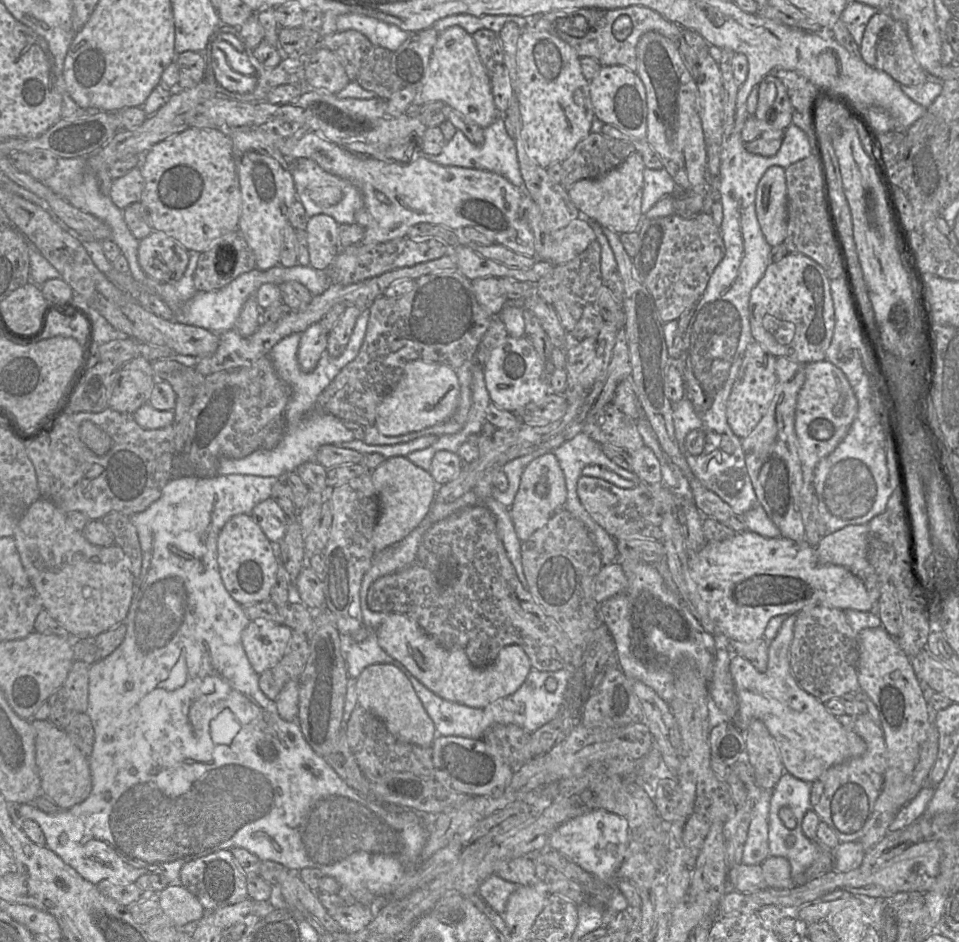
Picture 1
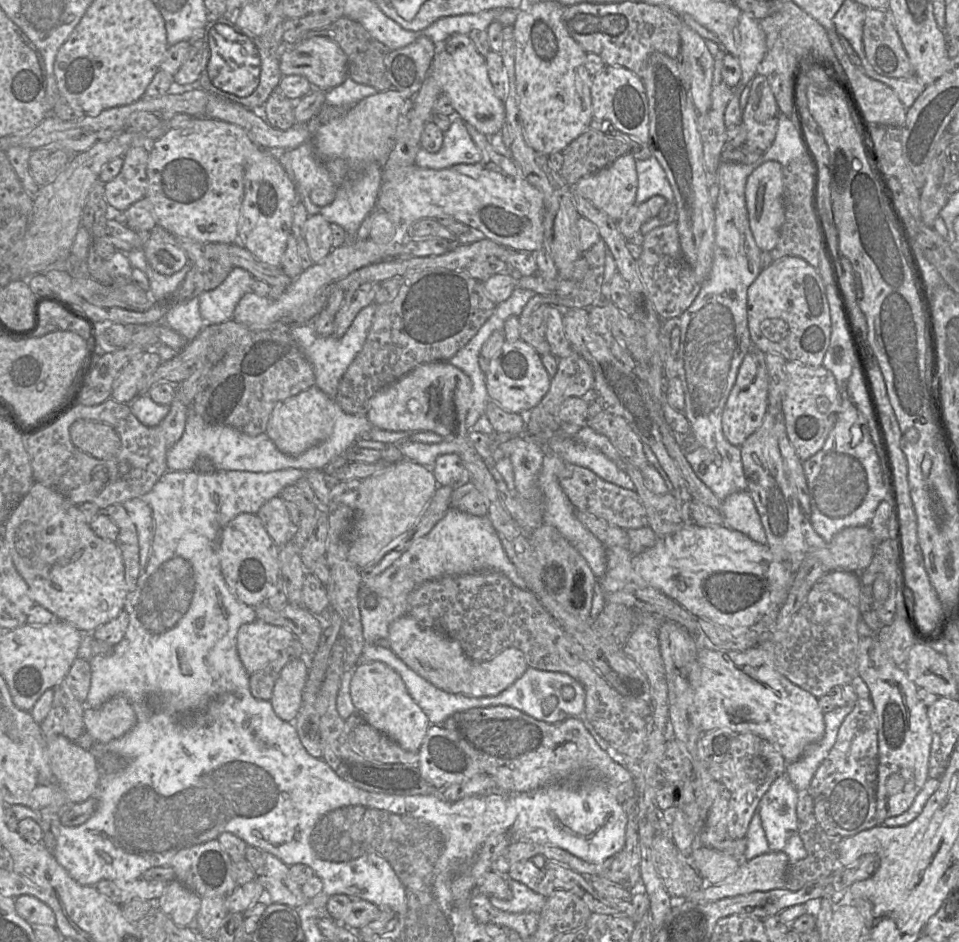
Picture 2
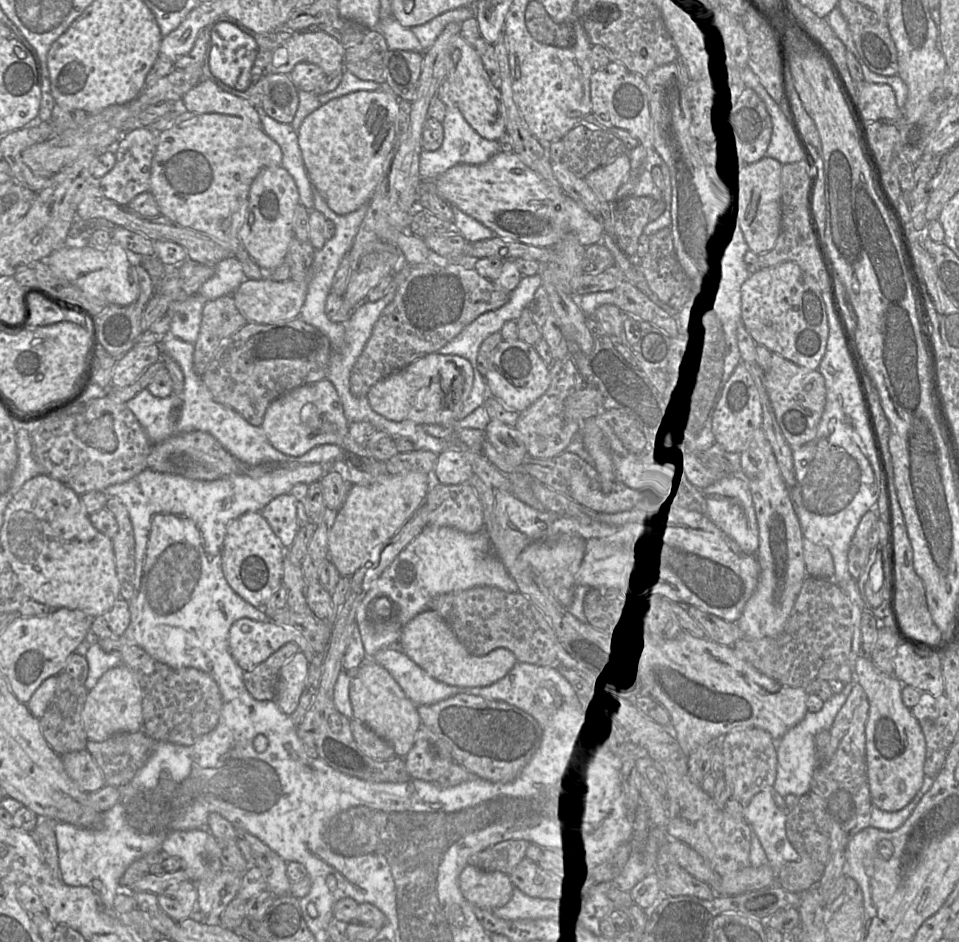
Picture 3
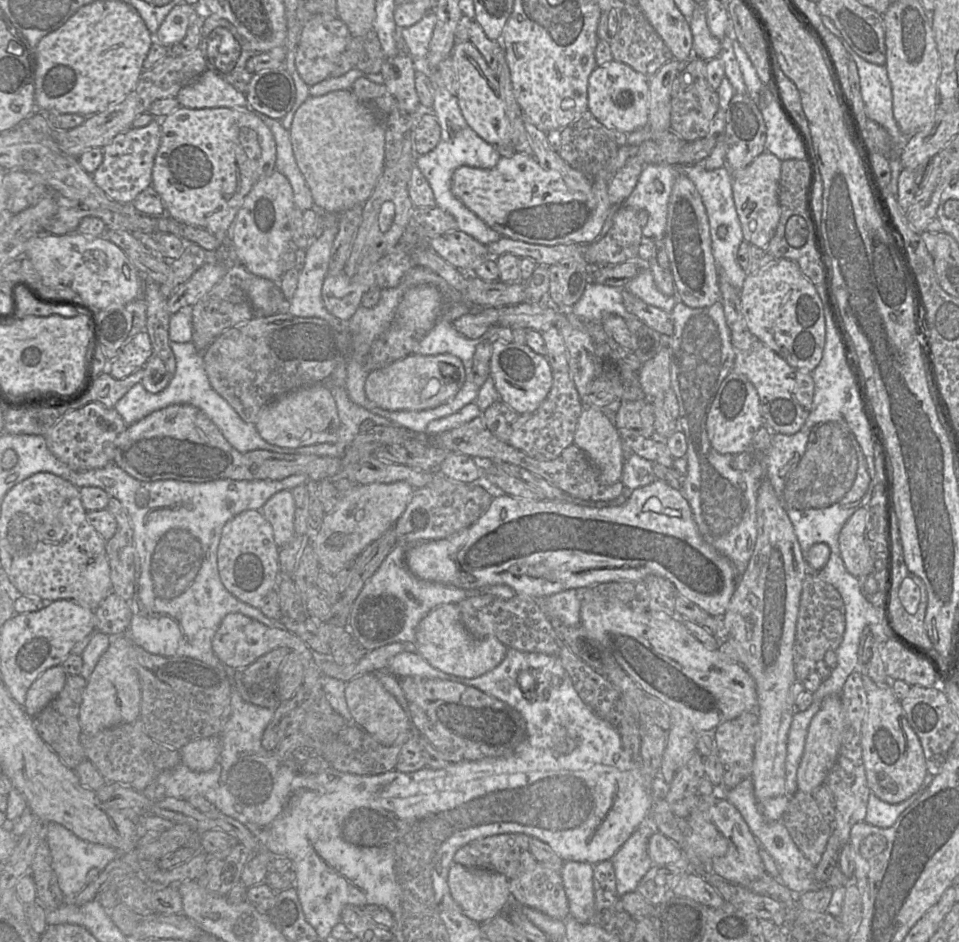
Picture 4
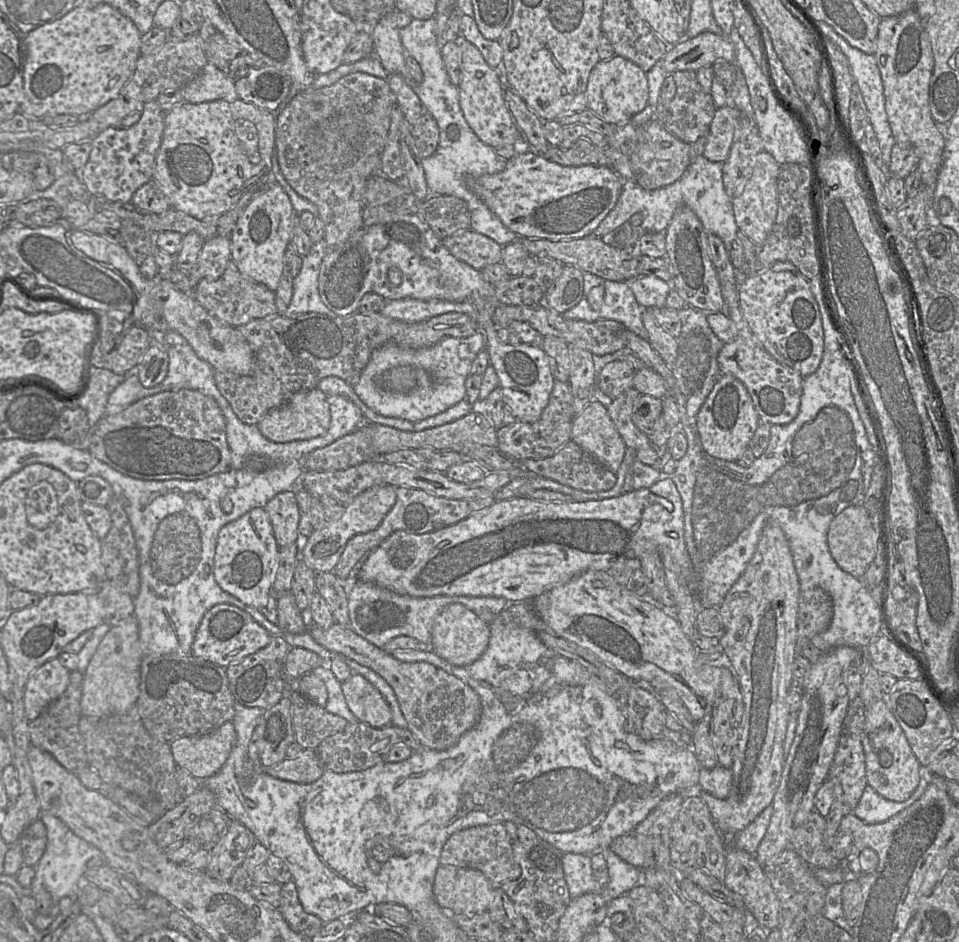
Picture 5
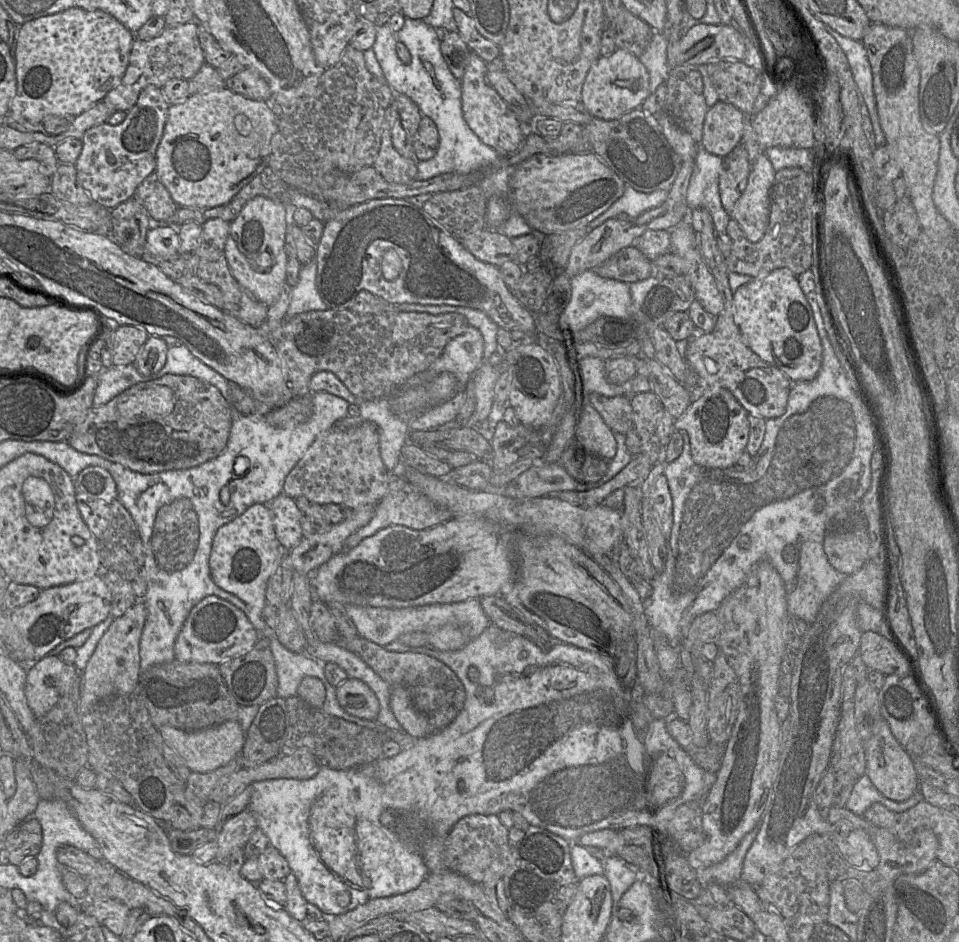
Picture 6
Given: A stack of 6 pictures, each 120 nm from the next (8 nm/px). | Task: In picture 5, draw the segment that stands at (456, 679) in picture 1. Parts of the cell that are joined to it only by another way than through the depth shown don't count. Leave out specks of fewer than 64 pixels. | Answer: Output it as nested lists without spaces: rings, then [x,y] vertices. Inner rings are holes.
[[[462,604],[445,606],[437,615],[432,630],[432,650],[441,658],[455,666],[468,666],[475,662],[486,650],[490,637],[488,623]]]

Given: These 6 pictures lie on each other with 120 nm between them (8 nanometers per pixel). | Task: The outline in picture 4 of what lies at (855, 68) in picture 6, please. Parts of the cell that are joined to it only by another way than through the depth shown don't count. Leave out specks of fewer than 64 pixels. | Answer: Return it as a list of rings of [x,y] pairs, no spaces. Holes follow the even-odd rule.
[[[822,15],[821,20],[822,20],[822,23],[824,24],[824,26],[832,34],[834,34],[841,40],[841,42],[844,45],[845,49],[847,50],[850,58],[852,60],[854,60],[857,65],[859,78],[860,78],[860,85],[861,85],[861,94],[862,94],[862,98],[863,98],[864,105],[865,105],[866,116],[869,119],[871,119],[871,120],[877,122],[879,125],[881,125],[888,132],[892,141],[894,142],[892,156],[889,157],[889,166],[891,169],[891,181],[888,184],[888,191],[890,191],[890,193],[892,193],[894,196],[896,196],[897,191],[898,191],[898,178],[899,178],[901,171],[903,170],[903,166],[901,165],[901,162],[900,162],[900,152],[906,144],[907,136],[902,134],[902,132],[900,131],[900,129],[897,125],[897,122],[894,118],[894,115],[893,115],[892,89],[891,89],[891,84],[890,84],[890,81],[888,78],[886,67],[870,63],[870,62],[866,61],[865,59],[861,58],[843,40],[842,34],[835,27],[834,23],[832,22],[832,20],[829,17]]]

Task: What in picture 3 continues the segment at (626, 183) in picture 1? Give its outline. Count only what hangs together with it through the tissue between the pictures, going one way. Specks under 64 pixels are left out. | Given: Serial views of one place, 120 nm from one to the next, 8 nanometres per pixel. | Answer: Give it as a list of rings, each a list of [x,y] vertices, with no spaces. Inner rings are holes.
[[[624,153],[590,172],[584,179],[597,195],[613,204],[616,202],[618,189],[629,179],[630,162],[628,153]]]

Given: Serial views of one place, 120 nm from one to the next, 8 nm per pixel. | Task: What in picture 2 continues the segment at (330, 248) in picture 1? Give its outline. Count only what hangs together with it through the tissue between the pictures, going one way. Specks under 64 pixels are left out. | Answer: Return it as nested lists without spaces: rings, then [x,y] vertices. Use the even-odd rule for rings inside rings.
[[[321,214],[308,216],[304,225],[304,239],[313,264],[324,259],[333,249],[330,223]]]

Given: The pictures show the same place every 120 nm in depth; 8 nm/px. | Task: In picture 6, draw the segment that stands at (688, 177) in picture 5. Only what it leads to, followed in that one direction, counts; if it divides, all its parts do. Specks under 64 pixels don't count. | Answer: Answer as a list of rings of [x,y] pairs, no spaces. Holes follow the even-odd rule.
[[[698,147],[694,170],[687,190],[687,204],[690,210],[704,208],[712,216],[717,233],[725,233],[731,219],[722,203],[719,192],[719,178],[723,158],[709,153],[704,147]],[[626,185],[623,195],[589,224],[589,230],[600,226],[610,218],[616,218],[620,213],[637,218],[645,211],[661,206],[666,201],[668,192],[656,190],[651,193],[644,193]]]

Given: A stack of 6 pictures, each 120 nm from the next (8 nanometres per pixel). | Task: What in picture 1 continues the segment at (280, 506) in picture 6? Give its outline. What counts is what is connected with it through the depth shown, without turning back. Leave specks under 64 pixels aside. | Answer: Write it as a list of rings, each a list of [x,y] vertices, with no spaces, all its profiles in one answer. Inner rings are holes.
[[[273,497],[257,504],[250,515],[273,544],[283,539],[289,519]]]

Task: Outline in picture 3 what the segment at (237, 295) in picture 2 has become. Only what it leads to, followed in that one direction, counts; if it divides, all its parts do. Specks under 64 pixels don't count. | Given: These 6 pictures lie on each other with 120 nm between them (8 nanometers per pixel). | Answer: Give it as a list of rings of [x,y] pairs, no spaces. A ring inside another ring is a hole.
[[[234,257],[226,258],[214,266],[214,274],[199,289],[205,301],[231,295],[246,280],[241,263]]]

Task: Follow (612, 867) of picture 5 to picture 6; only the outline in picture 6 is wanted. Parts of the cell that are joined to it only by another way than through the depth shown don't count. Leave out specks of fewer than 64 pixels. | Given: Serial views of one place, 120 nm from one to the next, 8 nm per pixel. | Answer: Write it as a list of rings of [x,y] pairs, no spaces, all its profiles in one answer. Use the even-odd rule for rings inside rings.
[[[618,856],[606,857],[602,862],[604,876],[611,891],[613,913],[617,917],[618,903],[622,895],[640,878],[638,873]]]

